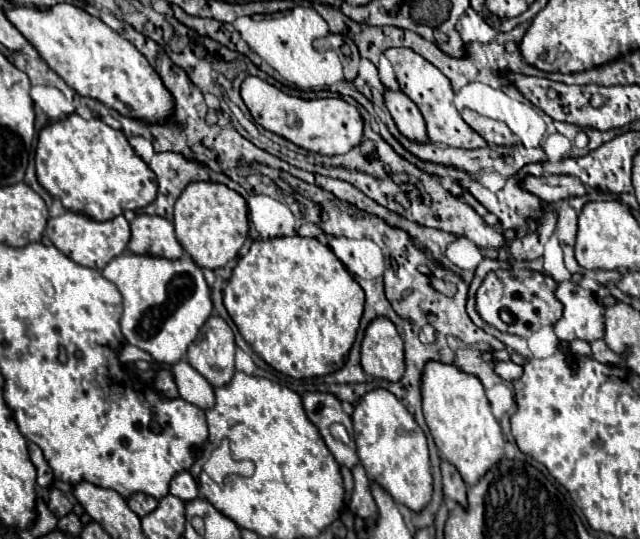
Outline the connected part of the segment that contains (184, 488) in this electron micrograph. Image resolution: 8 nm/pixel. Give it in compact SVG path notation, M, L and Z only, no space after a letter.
M185 470L185 472L179 472L171 484L169 484L169 492L177 498L181 498L183 502L189 502L189 500L195 500L197 494L199 494L199 488L197 488L197 482L193 480L193 476Z

